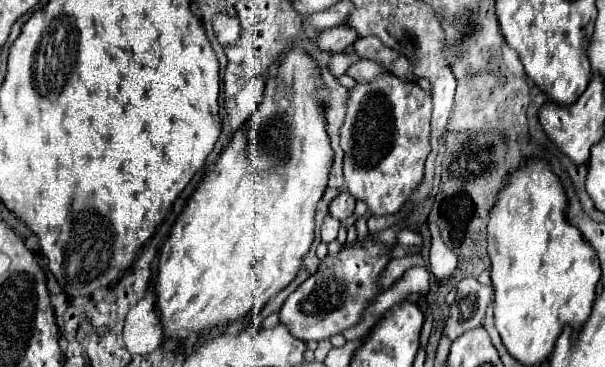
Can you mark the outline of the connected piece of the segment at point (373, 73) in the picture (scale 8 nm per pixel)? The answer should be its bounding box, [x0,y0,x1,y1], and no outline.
[348,60,386,82]

